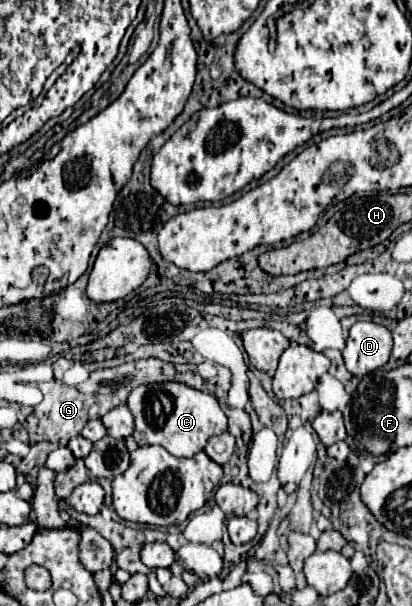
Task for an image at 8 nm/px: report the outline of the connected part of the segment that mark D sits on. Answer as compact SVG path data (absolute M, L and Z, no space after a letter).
M356 321L350 329L346 349L342 351L346 369L352 375L368 375L384 367L392 351L392 333L378 323Z

